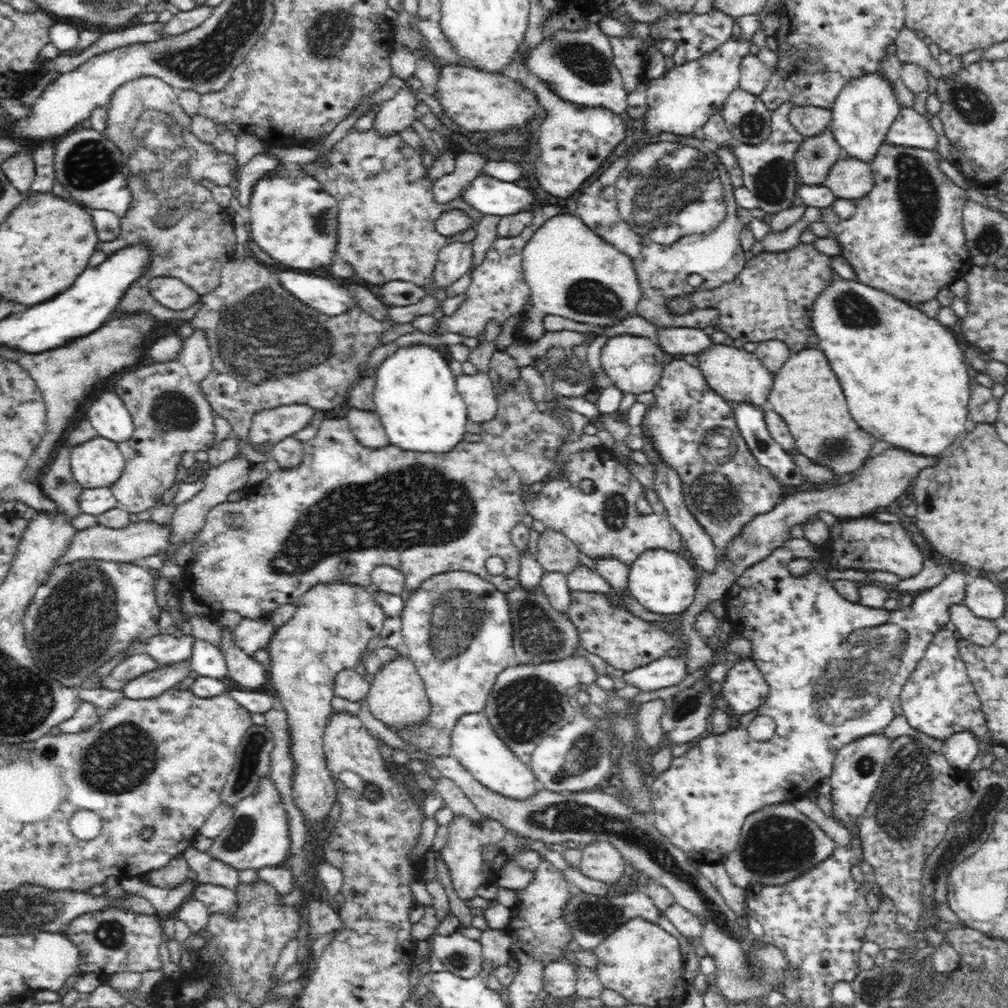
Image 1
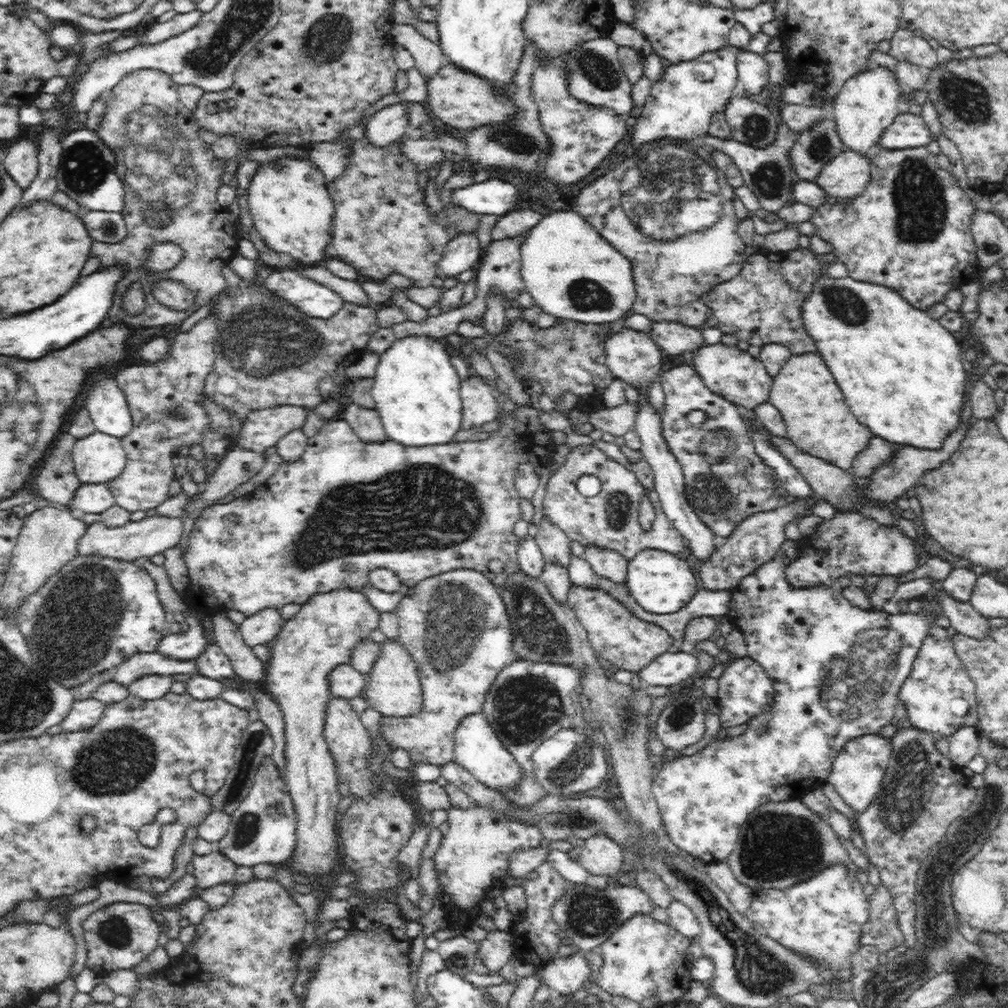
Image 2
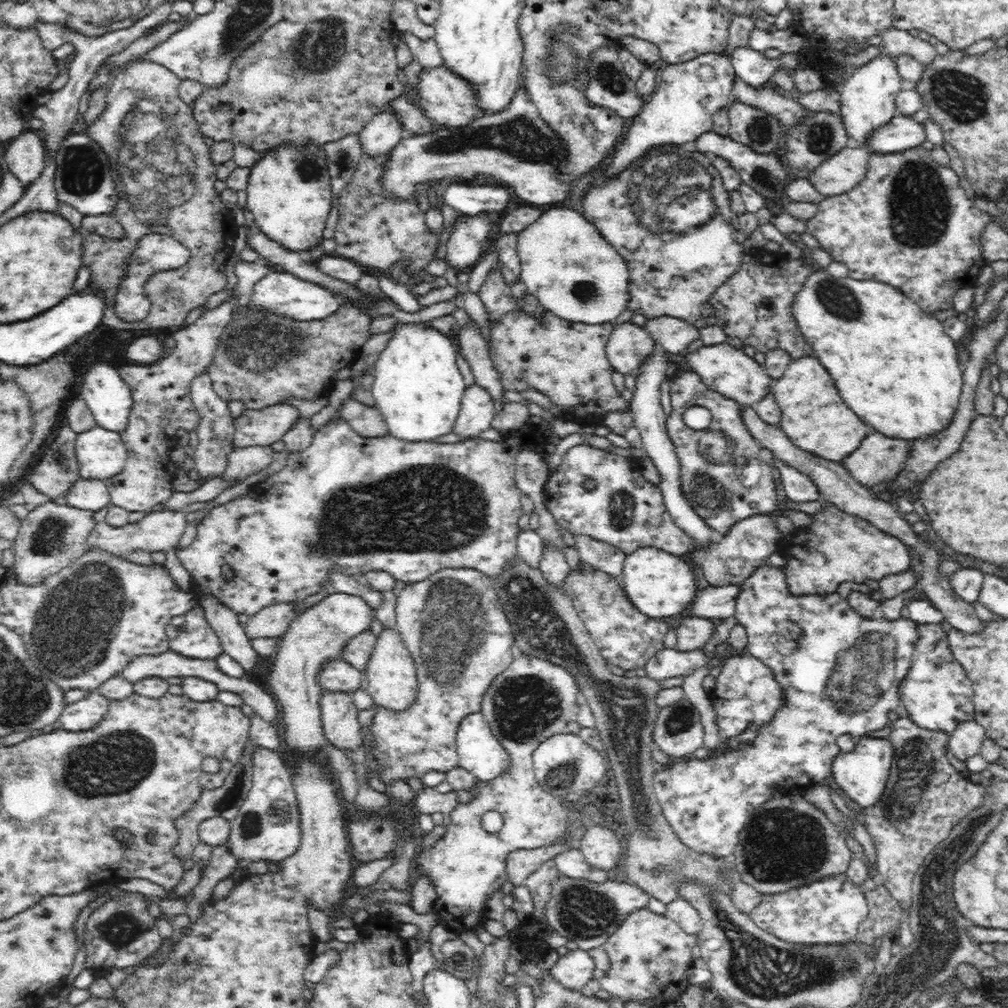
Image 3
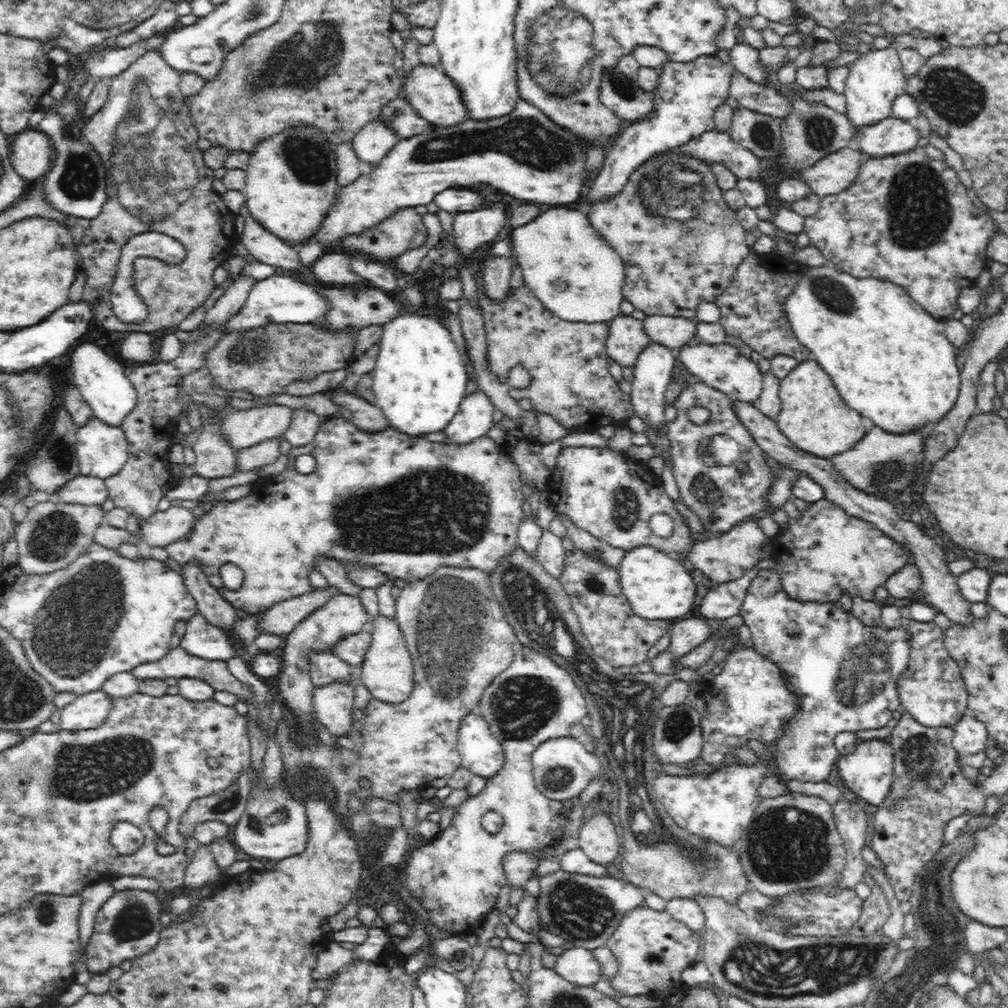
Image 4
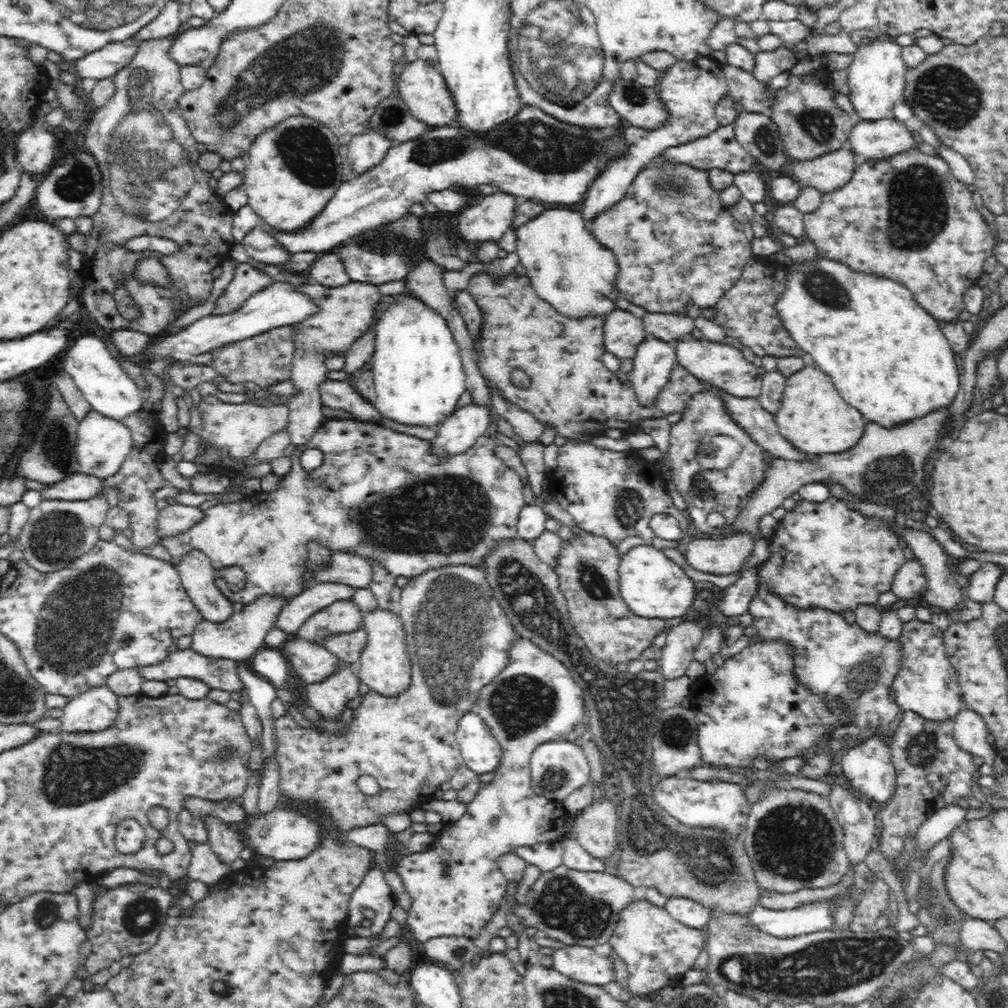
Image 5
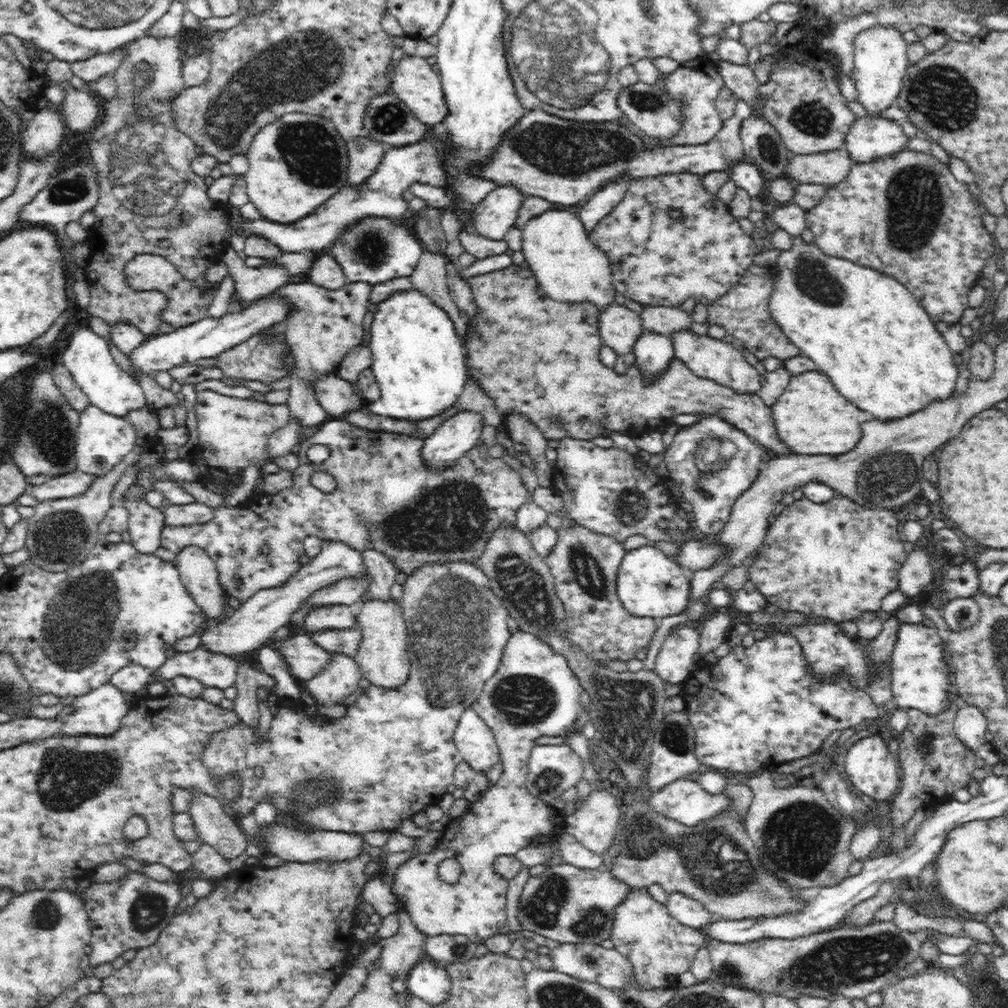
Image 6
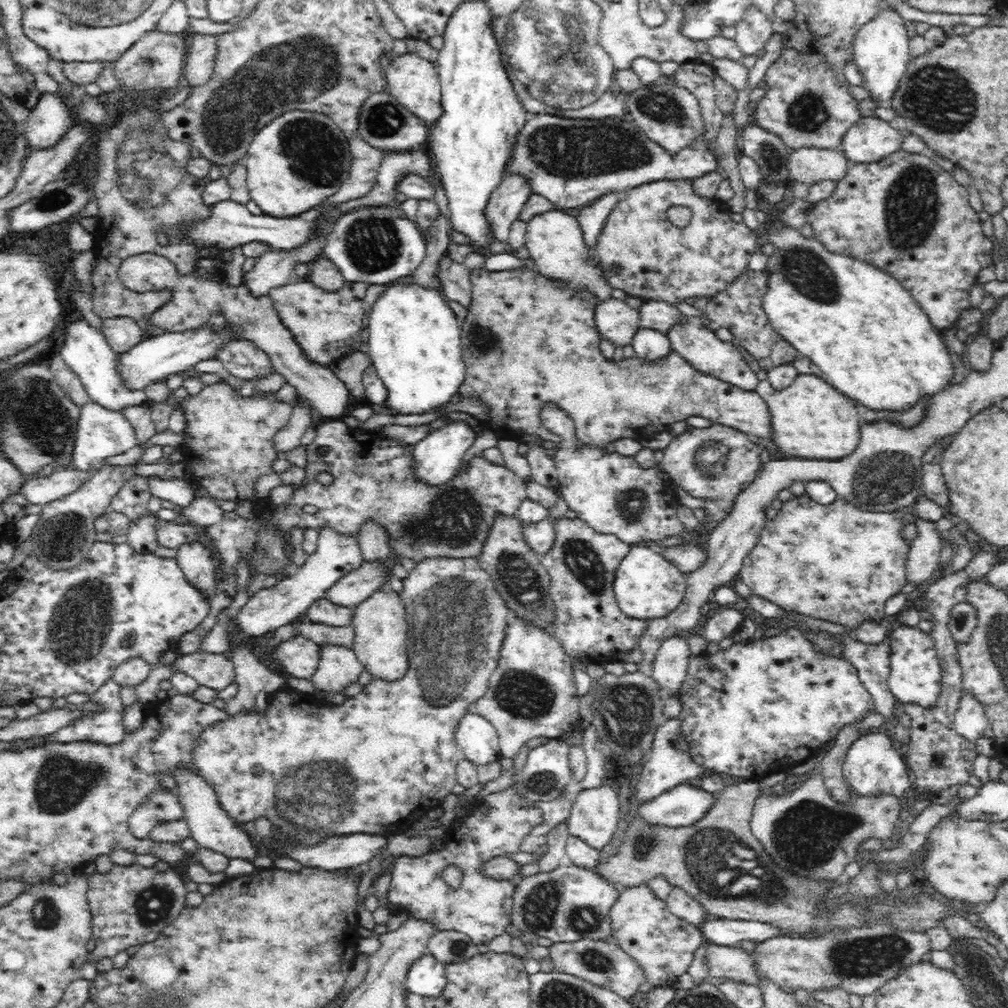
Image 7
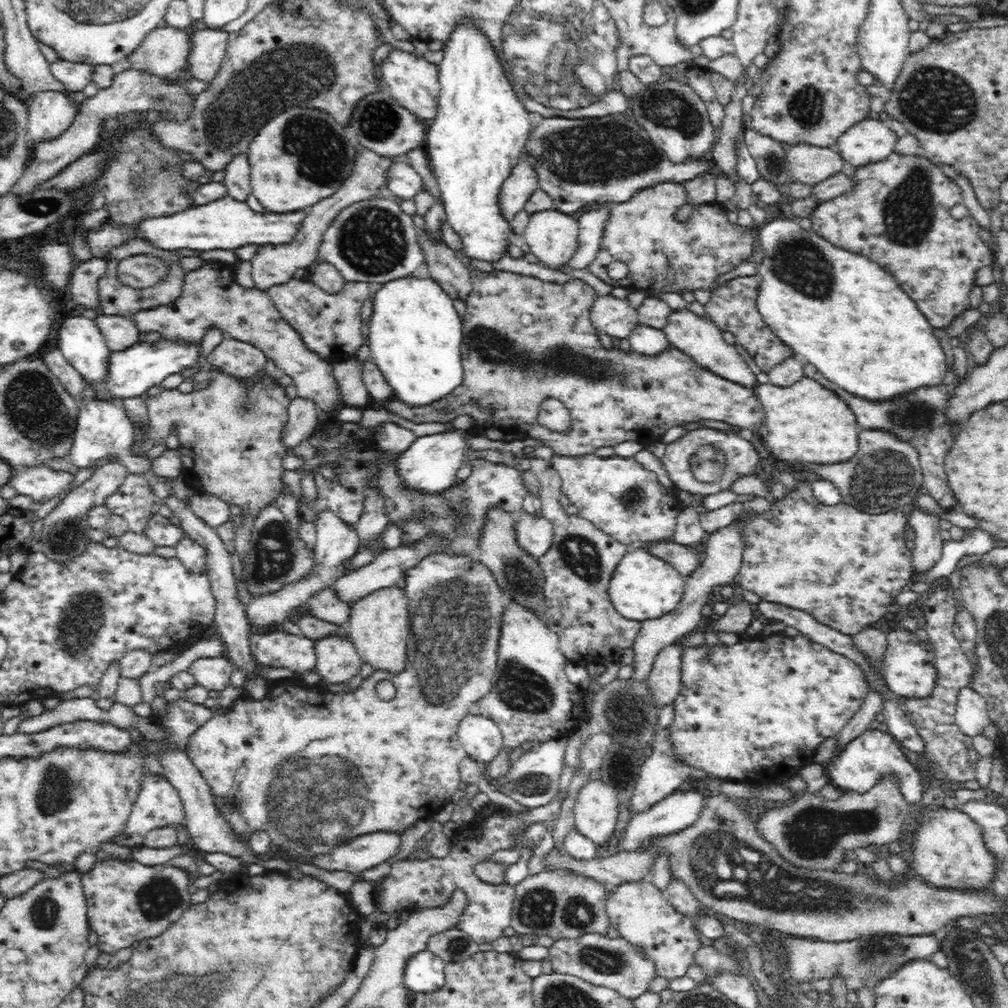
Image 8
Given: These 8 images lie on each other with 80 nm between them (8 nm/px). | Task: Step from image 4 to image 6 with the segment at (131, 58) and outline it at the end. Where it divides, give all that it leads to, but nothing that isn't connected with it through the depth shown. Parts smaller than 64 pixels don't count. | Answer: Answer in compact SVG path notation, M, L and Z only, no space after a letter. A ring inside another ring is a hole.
M118 48L116 51L110 51L104 55L90 56L89 59L79 60L71 63L71 71L82 78L85 83L98 80L100 77L113 74L113 72L122 64L125 56L125 48Z

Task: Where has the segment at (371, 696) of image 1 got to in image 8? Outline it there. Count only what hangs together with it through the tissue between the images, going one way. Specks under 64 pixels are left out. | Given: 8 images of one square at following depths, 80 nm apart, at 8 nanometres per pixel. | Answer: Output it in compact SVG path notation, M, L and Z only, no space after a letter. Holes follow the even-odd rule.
M396 585L381 588L362 597L359 601L355 601L351 606L351 615L342 627L349 632L348 638L353 641L354 648L357 649L357 653L363 662L369 664L374 671L382 670L387 673L390 672L390 675L394 675L394 672L403 671L407 663L407 640L410 631L408 598L406 598L403 589L396 587Z

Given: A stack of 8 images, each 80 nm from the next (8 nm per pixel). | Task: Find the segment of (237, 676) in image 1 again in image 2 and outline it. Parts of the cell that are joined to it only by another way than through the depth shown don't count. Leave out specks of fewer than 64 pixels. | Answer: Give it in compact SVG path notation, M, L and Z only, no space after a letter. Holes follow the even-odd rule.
M216 611L208 614L212 619L217 644L230 659L230 665L244 682L252 685L264 678L264 664L253 651L253 648L242 639L240 627L226 617L225 611Z

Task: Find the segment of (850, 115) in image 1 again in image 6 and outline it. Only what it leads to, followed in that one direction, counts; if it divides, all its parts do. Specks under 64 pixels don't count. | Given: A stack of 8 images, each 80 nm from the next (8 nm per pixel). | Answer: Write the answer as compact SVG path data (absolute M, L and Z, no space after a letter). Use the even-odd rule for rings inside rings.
M875 26L862 29L855 36L854 58L850 77L856 87L856 101L859 102L866 115L879 116L883 110L895 106L894 102L902 90L904 75L909 67L907 44L898 28Z

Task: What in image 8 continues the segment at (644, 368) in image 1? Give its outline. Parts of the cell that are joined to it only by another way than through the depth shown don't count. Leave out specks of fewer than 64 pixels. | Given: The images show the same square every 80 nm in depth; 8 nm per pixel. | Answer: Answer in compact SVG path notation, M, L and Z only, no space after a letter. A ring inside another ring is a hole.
M599 296L590 308L590 319L598 332L612 338L628 338L638 328L638 310L630 306L627 299L614 296Z

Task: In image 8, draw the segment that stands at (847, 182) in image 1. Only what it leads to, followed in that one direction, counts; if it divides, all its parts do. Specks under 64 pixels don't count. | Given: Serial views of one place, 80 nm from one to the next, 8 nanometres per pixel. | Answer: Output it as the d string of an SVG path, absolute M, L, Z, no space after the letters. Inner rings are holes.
M806 143L786 147L785 157L791 180L814 185L849 170L834 148L820 148Z

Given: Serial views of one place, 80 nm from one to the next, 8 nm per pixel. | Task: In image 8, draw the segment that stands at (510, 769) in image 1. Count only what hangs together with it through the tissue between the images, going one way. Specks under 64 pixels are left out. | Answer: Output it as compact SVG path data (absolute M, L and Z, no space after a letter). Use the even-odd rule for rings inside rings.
M474 711L462 720L457 734L465 754L476 763L488 764L503 750L501 729L498 729L493 720Z

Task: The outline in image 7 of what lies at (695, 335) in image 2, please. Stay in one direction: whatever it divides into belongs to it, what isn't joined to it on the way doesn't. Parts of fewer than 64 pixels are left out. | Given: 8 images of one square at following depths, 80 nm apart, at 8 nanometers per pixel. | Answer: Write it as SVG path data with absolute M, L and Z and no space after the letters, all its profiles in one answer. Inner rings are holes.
M646 300L639 309L641 328L662 333L669 332L674 324L682 324L685 312L664 301Z

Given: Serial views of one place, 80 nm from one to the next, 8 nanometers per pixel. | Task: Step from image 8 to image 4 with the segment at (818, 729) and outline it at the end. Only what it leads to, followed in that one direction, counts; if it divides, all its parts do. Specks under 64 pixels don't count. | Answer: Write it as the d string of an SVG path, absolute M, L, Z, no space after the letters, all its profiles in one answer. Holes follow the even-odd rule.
M736 647L730 652L725 658L724 670L715 676L714 684L702 686L708 704L708 718L702 722L703 746L700 760L718 766L718 762L726 762L726 756L736 752L736 748L746 744L750 738L760 740L763 745L772 744L782 734L784 722L800 710L800 697L788 686L788 678L781 672L780 666L756 649Z

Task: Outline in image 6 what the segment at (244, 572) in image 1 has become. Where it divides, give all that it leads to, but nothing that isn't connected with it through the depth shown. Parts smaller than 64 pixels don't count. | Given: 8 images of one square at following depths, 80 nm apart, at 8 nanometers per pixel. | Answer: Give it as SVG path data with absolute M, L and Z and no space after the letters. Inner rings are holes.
M329 418L318 426L312 436L300 442L295 453L299 465L291 472L290 487L275 494L262 492L237 506L214 507L212 520L203 524L178 528L165 526L161 546L176 555L189 546L206 551L220 573L219 583L226 597L234 596L242 603L258 591L281 587L299 571L303 566L300 563L300 556L304 553L303 540L308 536L316 536L323 541L341 541L361 553L376 549L388 557L396 572L406 575L428 563L476 562L491 534L515 527L519 508L530 502L529 493L520 474L501 458L491 457L488 454L490 446L481 439L448 470L428 470L420 455L422 447L423 439L417 436L371 430L352 425L343 418ZM313 444L324 444L330 452L322 464L310 464L306 459L306 450ZM318 471L326 472L336 480L332 493L324 493L312 485L310 478ZM240 578L242 586L236 586L236 580Z

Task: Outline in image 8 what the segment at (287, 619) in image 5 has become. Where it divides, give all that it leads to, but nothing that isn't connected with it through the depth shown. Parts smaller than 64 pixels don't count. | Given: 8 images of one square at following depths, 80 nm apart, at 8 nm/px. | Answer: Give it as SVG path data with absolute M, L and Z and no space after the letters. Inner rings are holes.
M426 537L418 541L413 547L400 546L395 549L388 549L377 554L376 558L372 558L370 564L364 564L360 568L356 568L356 570L352 569L340 578L337 578L332 588L336 590L337 596L342 601L352 606L355 601L359 601L362 597L368 596L371 592L394 586L405 571L414 568L422 558L428 556L430 553L434 553L436 548L438 548L438 541Z

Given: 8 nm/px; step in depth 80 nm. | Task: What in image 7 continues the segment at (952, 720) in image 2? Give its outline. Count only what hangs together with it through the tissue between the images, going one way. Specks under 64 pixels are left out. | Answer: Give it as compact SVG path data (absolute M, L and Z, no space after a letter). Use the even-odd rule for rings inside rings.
M902 625L890 634L889 677L890 692L896 697L899 707L903 704L917 704L932 708L941 693L942 667L939 666L935 643L931 633L917 626Z

